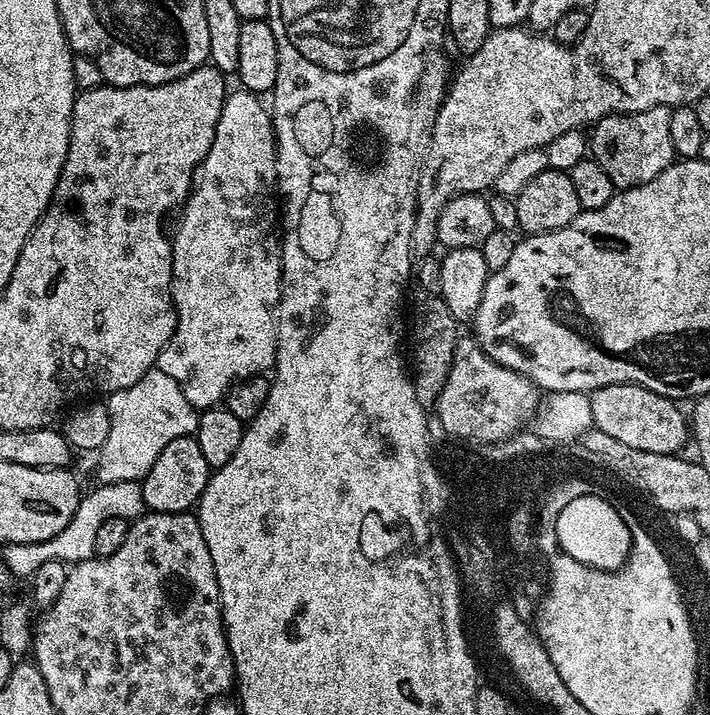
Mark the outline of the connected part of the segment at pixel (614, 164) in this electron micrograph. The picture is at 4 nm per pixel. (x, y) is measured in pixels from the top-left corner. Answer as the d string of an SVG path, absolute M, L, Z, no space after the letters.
M654 106L650 110L642 110L641 112L625 112L622 116L607 116L598 121L590 132L590 156L591 159L598 162L598 166L602 166L602 170L606 170L606 174L610 174L610 182L615 184L617 189L637 188L646 182L650 182L654 178L658 178L658 174L662 174L662 170L666 170L677 159L676 151L674 150L674 141L670 138L670 114L672 108L663 108L662 106Z

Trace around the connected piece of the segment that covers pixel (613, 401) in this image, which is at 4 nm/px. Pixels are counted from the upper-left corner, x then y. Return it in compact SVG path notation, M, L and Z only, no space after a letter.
M611 384L602 386L591 393L592 421L595 431L608 435L634 450L646 450L650 454L676 454L680 447L690 440L690 424L680 413L681 405L677 401L666 398L662 394L654 394L654 390L646 390L641 384Z

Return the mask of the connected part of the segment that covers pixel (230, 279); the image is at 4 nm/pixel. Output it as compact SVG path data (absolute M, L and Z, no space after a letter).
M247 90L229 91L224 98L222 114L218 118L218 126L214 134L214 142L206 154L206 158L196 168L192 176L192 190L182 205L179 213L180 225L176 228L176 236L172 242L172 302L176 310L176 329L166 342L162 354L158 354L156 368L167 377L174 378L181 387L188 402L197 410L217 407L228 395L232 385L241 380L251 380L271 373L276 366L276 322L280 306L280 294L284 291L284 267L282 266L282 236L278 231L278 185L276 183L276 150L278 141L272 126L272 113L259 95Z

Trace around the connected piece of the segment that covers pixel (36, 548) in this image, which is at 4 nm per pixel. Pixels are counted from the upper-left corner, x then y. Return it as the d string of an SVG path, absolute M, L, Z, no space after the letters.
M134 481L114 482L113 484L97 483L93 492L85 491L80 497L78 510L74 510L74 518L66 522L66 530L49 540L23 544L3 545L2 558L6 562L9 573L13 577L25 576L31 578L38 566L51 560L60 560L67 566L80 564L83 560L90 560L96 556L94 550L94 538L98 534L98 526L106 522L106 518L122 518L129 522L143 516L146 509L140 484Z

